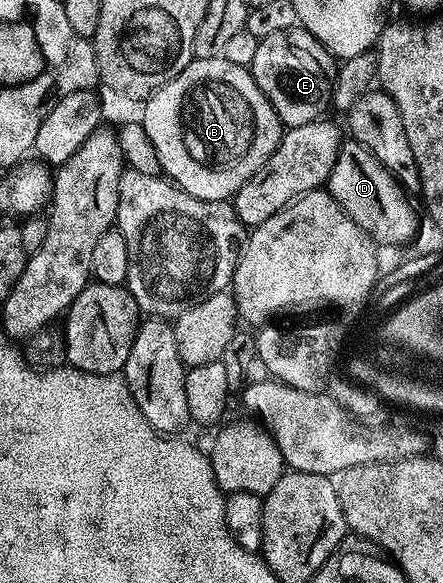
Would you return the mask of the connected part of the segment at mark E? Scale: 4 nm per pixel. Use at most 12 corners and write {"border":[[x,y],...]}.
{"border":[[300,26],[259,40],[253,80],[282,125],[326,115],[338,65]]}

